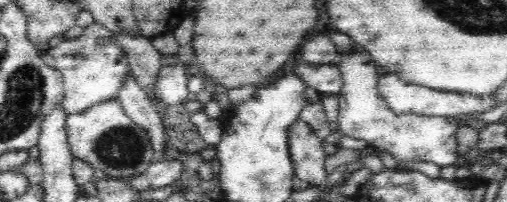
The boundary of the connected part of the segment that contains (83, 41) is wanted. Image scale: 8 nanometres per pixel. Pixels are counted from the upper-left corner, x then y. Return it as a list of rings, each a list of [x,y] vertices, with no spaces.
[[[93,21],[79,37],[63,40],[56,48],[42,48],[42,60],[63,78],[63,111],[76,114],[101,101],[118,97],[117,91],[129,73],[130,67],[125,50],[114,40],[114,33]]]

